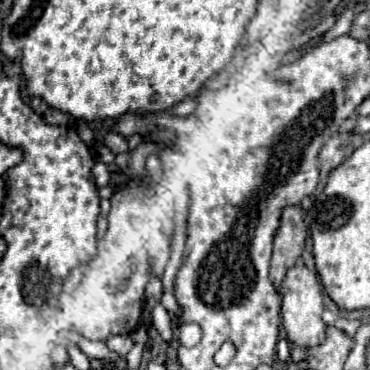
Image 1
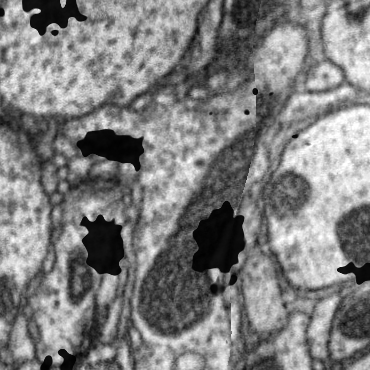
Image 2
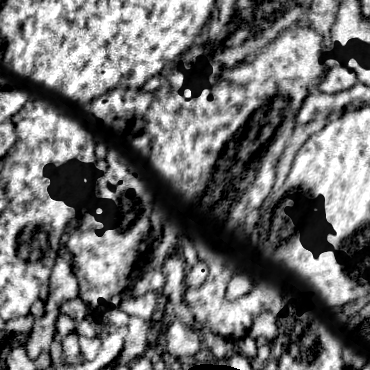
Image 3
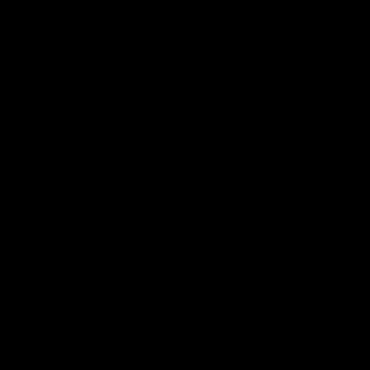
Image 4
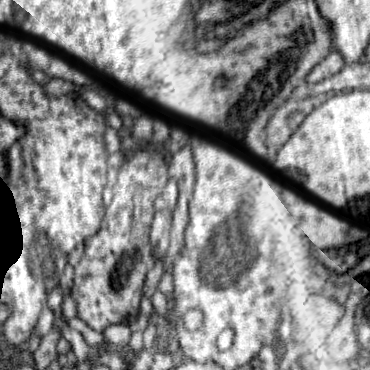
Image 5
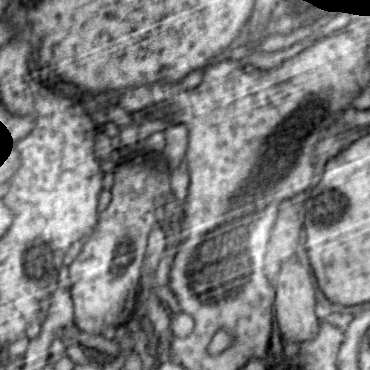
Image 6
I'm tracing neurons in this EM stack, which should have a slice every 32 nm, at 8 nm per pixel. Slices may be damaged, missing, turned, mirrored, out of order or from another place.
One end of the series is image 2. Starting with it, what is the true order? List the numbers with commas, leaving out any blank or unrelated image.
2, 3, 6, 1, 5

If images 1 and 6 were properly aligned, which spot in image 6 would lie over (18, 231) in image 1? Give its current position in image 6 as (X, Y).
(22, 203)

